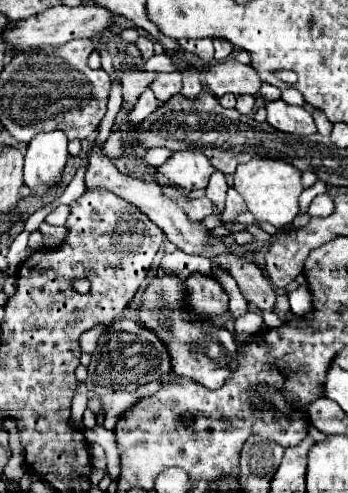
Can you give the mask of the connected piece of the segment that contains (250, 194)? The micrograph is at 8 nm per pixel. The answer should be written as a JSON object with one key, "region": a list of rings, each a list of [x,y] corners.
{"region":[[[254,158],[246,164],[238,164],[234,172],[234,188],[242,194],[248,204],[248,210],[264,222],[270,222],[276,228],[290,226],[296,218],[298,210],[298,196],[302,188],[302,172],[288,162],[272,160],[272,158]]]}

